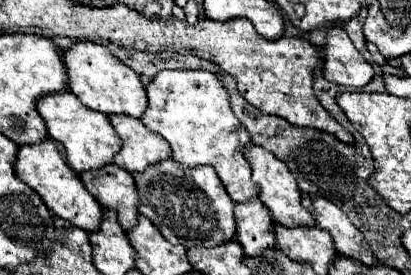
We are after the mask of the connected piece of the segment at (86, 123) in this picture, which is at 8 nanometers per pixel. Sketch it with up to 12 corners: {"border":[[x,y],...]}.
{"border":[[71,91],[37,109],[77,173],[113,163],[121,151],[109,117]]}

